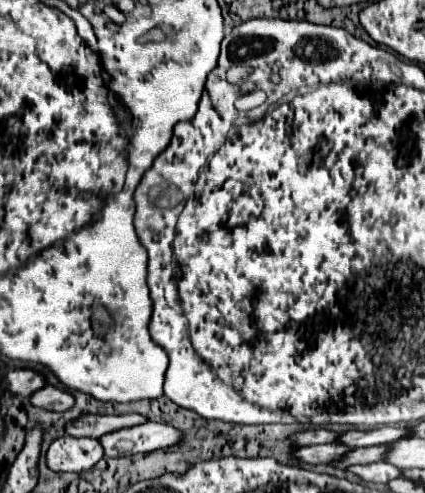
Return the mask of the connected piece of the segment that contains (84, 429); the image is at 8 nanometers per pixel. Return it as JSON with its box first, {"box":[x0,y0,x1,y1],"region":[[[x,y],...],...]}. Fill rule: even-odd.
{"box":[67,414,147,438],"region":[[[83,414],[77,418],[77,422],[67,426],[69,436],[85,436],[85,438],[101,438],[113,430],[121,428],[133,428],[139,424],[145,424],[147,418],[141,414],[121,414],[121,416],[93,416],[93,414]]]}

